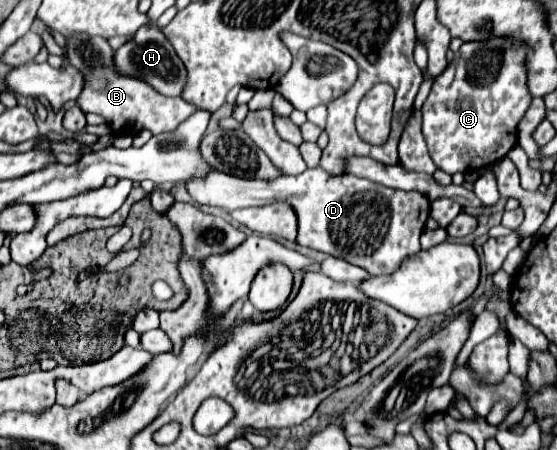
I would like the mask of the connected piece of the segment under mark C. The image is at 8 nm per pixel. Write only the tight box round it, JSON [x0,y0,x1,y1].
[421,39,533,175]

